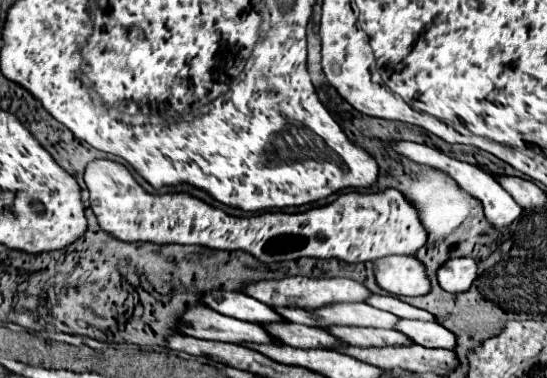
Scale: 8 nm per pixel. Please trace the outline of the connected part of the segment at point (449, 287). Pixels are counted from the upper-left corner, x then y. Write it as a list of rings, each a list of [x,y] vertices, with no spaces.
[[[453,258],[441,266],[437,272],[437,280],[443,290],[461,294],[469,290],[473,280],[477,278],[477,262],[473,258]]]

